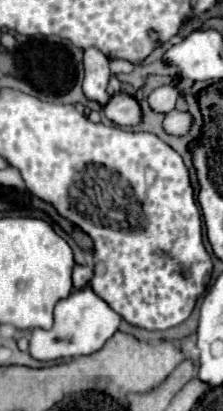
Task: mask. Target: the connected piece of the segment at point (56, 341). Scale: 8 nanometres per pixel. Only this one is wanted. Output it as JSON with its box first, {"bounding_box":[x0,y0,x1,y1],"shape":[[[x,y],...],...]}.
{"bounding_box":[28,287,122,361],"shape":[[[90,287],[72,291],[66,299],[58,301],[54,307],[54,327],[52,329],[34,329],[30,335],[28,353],[38,361],[54,361],[66,357],[80,357],[98,351],[120,327],[122,317],[102,301]]]}

